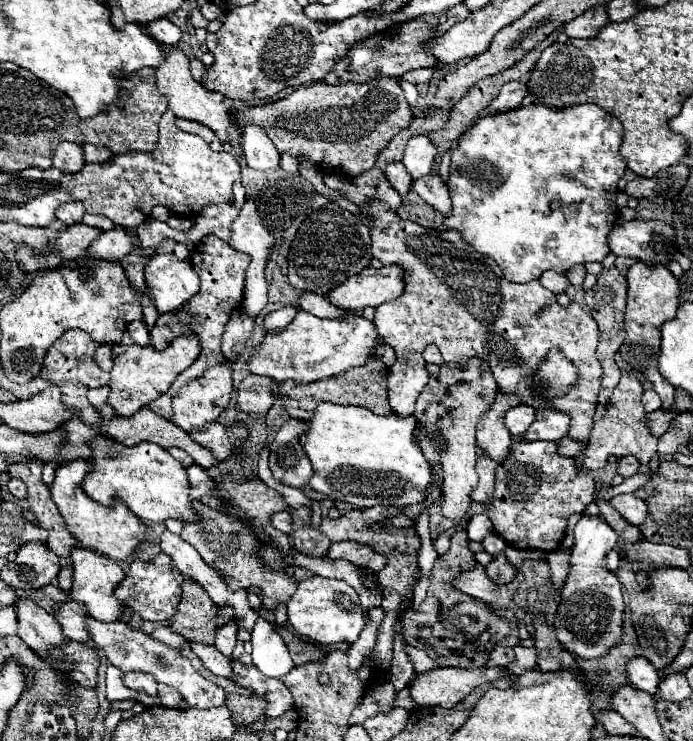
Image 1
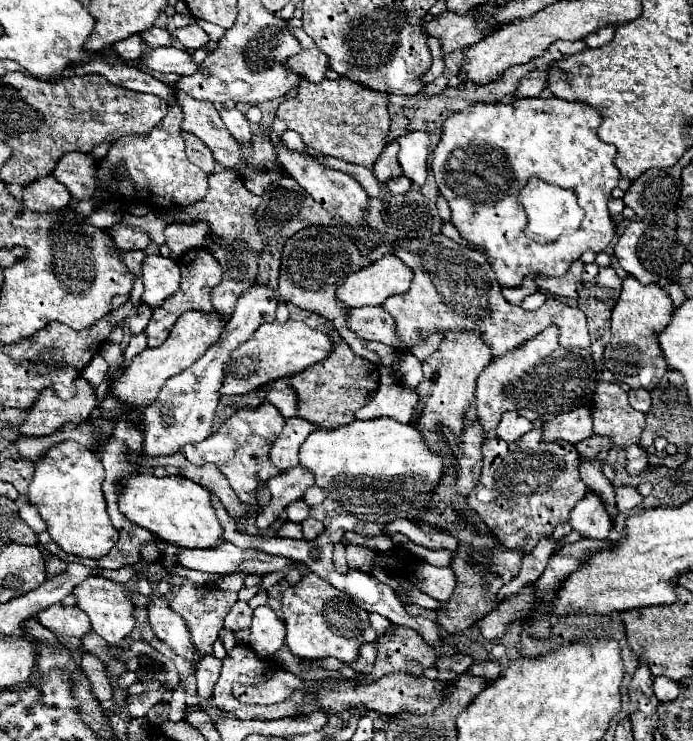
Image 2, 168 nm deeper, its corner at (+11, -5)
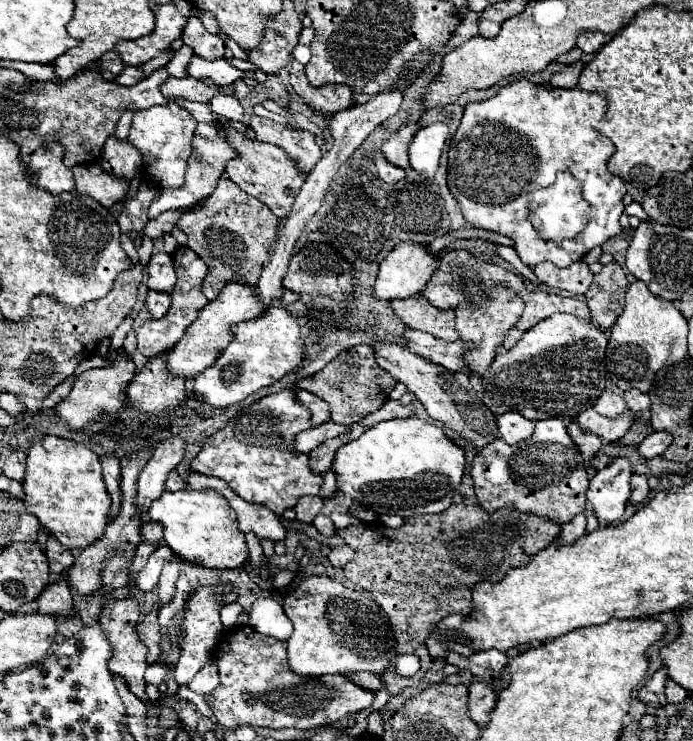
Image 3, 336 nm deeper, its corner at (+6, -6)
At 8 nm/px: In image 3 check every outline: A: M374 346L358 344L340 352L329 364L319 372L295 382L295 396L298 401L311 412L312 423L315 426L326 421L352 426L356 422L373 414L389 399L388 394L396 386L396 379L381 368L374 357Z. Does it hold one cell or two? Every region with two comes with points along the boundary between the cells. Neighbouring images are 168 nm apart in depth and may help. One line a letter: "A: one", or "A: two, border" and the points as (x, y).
A: two, border (295, 389), (302, 388), (321, 397), (330, 408), (331, 420)

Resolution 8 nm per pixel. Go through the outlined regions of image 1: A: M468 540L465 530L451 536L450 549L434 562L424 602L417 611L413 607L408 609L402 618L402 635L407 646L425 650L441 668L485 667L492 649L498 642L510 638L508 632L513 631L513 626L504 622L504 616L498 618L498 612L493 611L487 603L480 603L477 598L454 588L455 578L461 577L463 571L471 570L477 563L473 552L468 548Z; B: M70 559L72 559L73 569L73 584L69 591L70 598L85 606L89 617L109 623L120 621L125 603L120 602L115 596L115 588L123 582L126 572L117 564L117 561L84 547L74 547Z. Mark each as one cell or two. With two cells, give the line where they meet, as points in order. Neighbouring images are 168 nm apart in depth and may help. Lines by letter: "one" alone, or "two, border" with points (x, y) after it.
A: one
B: one

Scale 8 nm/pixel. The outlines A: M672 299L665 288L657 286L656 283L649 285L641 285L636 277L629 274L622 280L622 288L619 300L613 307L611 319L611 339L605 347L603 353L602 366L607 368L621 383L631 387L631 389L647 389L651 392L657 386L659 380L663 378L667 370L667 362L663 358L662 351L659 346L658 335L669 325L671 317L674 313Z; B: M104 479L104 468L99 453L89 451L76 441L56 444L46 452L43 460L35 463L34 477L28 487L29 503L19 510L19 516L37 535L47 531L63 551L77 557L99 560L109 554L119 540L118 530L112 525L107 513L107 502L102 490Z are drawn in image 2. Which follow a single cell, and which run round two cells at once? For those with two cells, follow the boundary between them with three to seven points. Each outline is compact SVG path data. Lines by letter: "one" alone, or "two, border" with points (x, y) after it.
A: one
B: two, border (29, 503), (35, 507), (46, 526), (46, 530)

